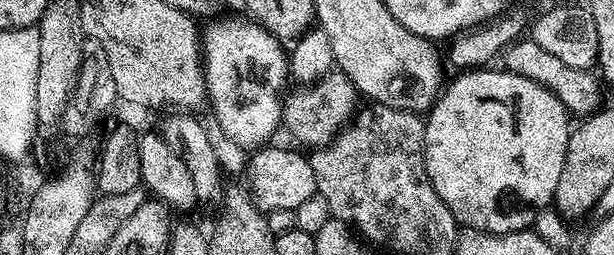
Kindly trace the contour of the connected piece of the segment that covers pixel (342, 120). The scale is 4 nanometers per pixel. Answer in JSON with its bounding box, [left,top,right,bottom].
[282,68,357,147]

